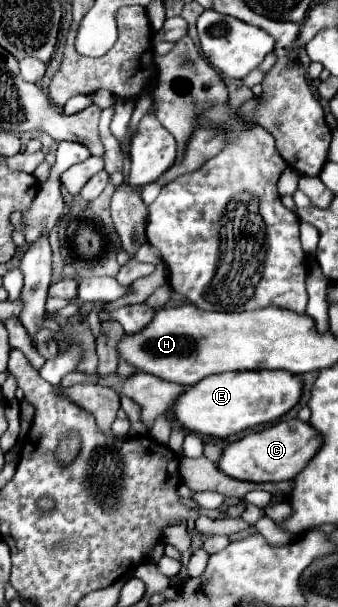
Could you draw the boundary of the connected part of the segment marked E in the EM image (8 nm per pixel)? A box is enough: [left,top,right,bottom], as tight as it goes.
[171,370,303,438]

